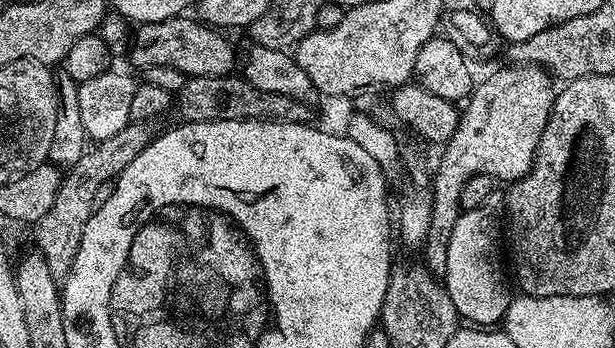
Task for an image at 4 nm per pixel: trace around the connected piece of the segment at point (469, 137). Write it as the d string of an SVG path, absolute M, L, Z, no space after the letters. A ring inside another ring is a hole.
M533 64L508 67L474 87L455 134L444 145L441 165L432 173L431 230L423 245L423 264L432 276L444 278L447 274L447 246L451 242L451 230L455 230L455 222L463 211L461 195L467 178L487 174L497 182L516 182L528 176L533 168L537 147L552 114L555 80L546 69Z

